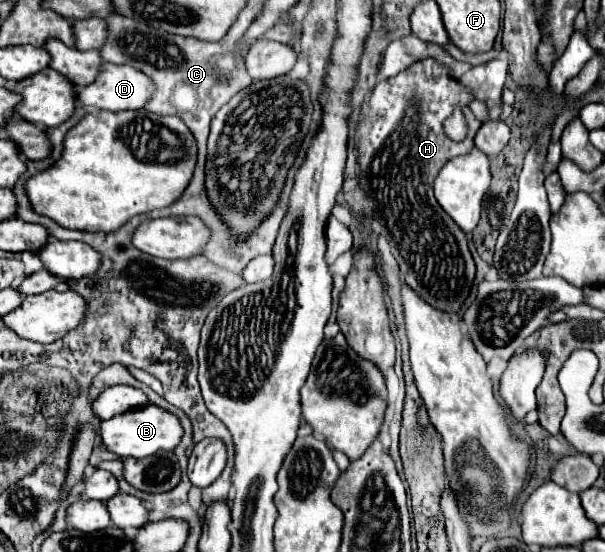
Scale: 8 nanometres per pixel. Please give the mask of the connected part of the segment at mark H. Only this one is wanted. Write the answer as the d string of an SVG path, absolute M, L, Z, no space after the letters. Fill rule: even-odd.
M424 58L402 70L400 74L386 78L378 82L372 90L370 100L362 106L362 116L376 116L376 124L372 124L368 130L372 130L372 136L358 136L358 166L360 166L360 176L358 182L362 184L366 198L368 198L368 210L380 228L380 234L388 240L390 250L394 258L400 264L400 270L404 274L406 284L430 306L442 310L442 312L458 312L464 300L468 298L474 276L476 276L476 266L472 260L472 254L468 250L468 240L466 234L454 220L440 208L440 204L434 198L432 184L434 178L438 176L440 168L452 158L460 154L468 154L474 148L474 136L480 128L480 122L468 108L472 102L472 94L458 82L458 78L452 76L450 68L444 66L438 60ZM414 106L414 112L408 112L408 108ZM460 106L466 124L468 124L468 136L462 142L452 142L442 128L442 122L452 114L452 110Z

